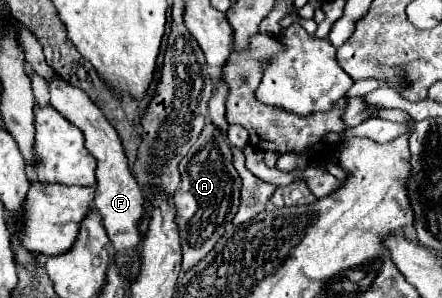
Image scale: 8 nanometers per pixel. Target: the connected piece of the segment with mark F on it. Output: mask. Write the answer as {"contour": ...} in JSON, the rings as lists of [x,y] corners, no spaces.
{"contour":[[[53,78],[47,82],[49,84],[49,104],[59,112],[65,114],[65,118],[75,124],[83,136],[85,136],[85,148],[97,158],[97,190],[95,190],[95,208],[99,210],[101,218],[103,218],[103,226],[107,230],[109,240],[115,246],[115,262],[121,268],[129,266],[129,276],[131,280],[135,278],[135,272],[139,266],[139,220],[145,214],[145,206],[143,206],[143,194],[141,194],[141,186],[137,184],[135,176],[129,172],[127,166],[127,158],[123,154],[123,146],[121,146],[121,138],[119,134],[113,130],[113,126],[107,122],[107,118],[101,114],[101,110],[89,100],[89,96],[65,82],[63,78]]]}

